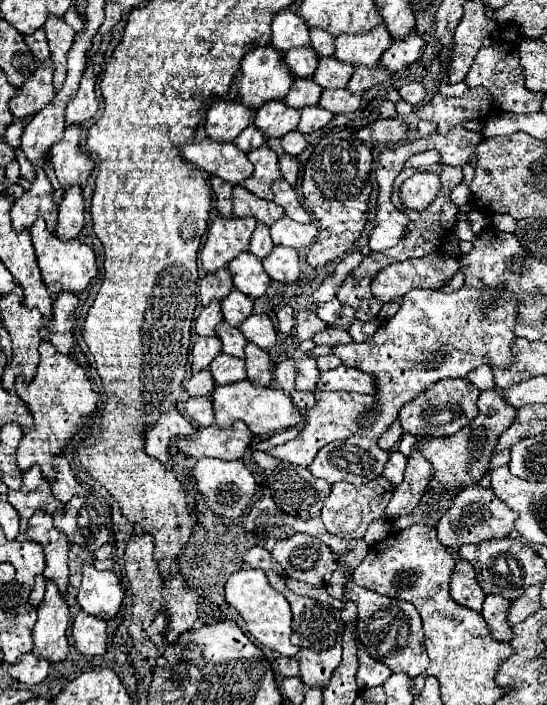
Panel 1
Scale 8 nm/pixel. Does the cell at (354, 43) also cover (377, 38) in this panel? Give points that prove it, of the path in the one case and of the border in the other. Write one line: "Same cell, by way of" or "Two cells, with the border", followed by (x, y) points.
Same cell, by way of (365, 39)

